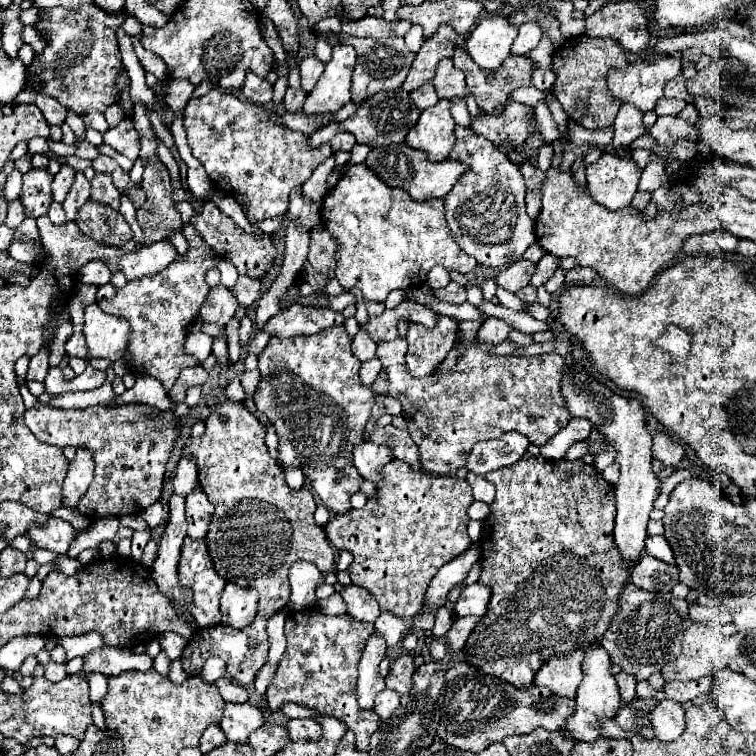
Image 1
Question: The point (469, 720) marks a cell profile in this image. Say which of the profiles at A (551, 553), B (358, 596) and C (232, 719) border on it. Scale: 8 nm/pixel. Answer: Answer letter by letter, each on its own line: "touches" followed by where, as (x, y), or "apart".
A: touches (496, 676)
B: apart
C: apart

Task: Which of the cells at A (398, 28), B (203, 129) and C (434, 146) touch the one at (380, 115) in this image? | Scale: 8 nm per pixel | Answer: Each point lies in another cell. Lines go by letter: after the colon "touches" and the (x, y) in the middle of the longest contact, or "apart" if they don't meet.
A: apart
B: touches (316, 146)
C: touches (413, 126)

